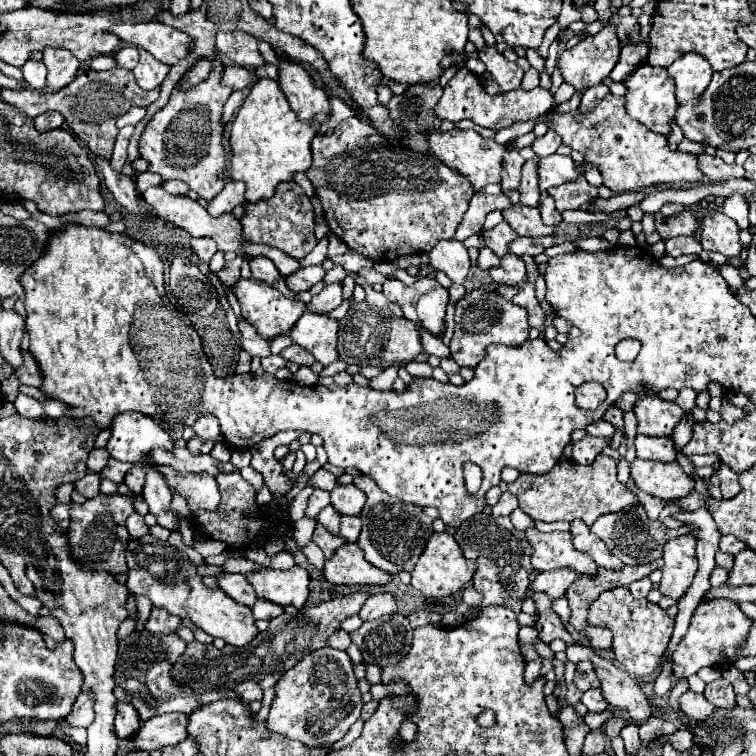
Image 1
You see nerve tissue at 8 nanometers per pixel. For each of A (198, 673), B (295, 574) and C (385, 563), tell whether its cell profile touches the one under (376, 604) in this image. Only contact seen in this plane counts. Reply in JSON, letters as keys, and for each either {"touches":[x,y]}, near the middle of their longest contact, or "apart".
{"A":{"touches":[363,604]},"B":"apart","C":"apart"}

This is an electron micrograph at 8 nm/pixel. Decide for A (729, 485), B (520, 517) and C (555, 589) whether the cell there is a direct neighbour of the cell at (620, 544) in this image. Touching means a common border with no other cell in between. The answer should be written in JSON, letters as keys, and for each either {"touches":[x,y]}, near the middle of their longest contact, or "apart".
{"A":"apart","B":"apart","C":"apart"}

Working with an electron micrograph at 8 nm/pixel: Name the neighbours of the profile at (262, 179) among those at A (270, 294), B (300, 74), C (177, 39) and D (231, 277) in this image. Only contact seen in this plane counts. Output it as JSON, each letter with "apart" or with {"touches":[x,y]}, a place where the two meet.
{"A":"apart","B":{"touches":[292,108]},"C":"apart","D":"apart"}

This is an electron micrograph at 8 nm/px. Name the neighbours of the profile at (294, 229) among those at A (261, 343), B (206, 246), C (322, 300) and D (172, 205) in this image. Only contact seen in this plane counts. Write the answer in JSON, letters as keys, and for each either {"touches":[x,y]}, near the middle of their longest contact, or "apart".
{"A":"apart","B":"apart","C":"apart","D":{"touches":[240,230]}}

